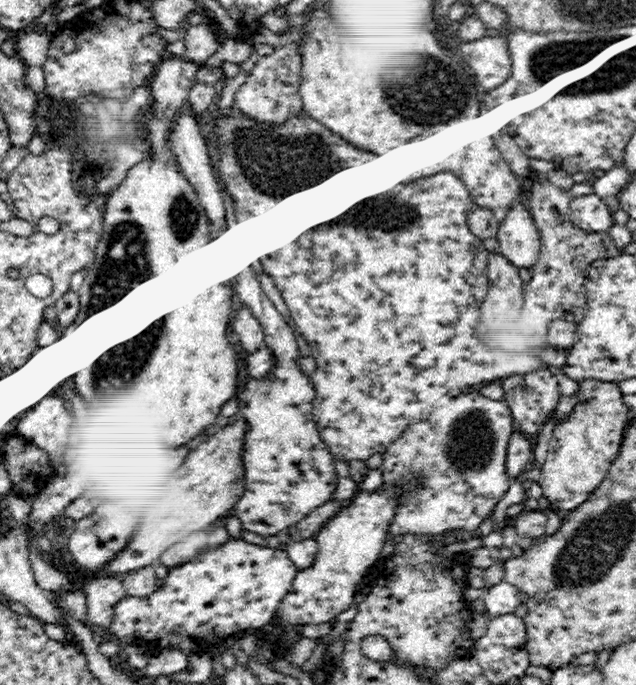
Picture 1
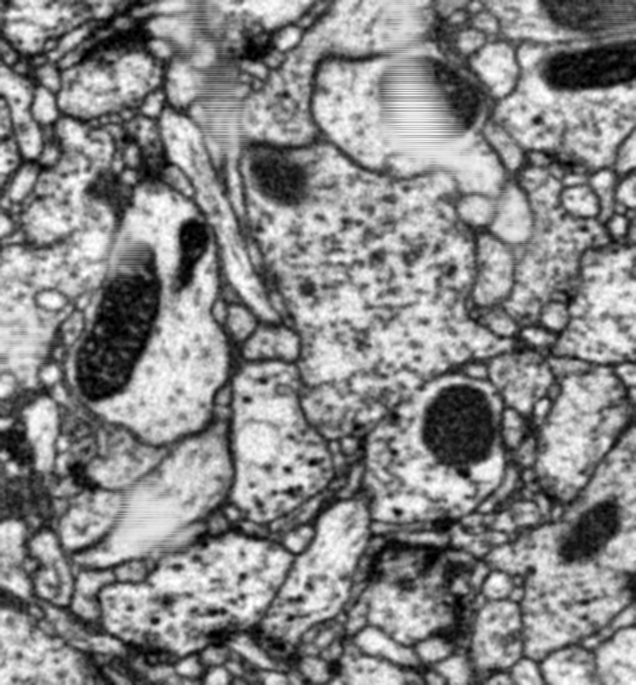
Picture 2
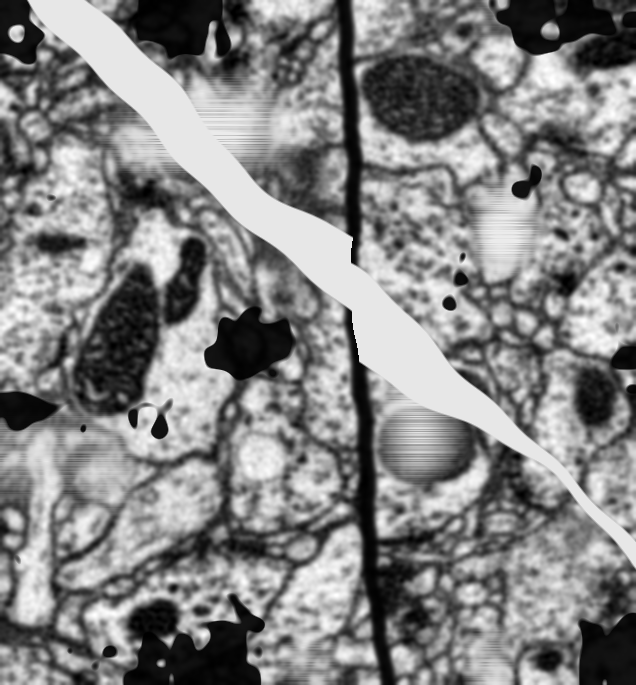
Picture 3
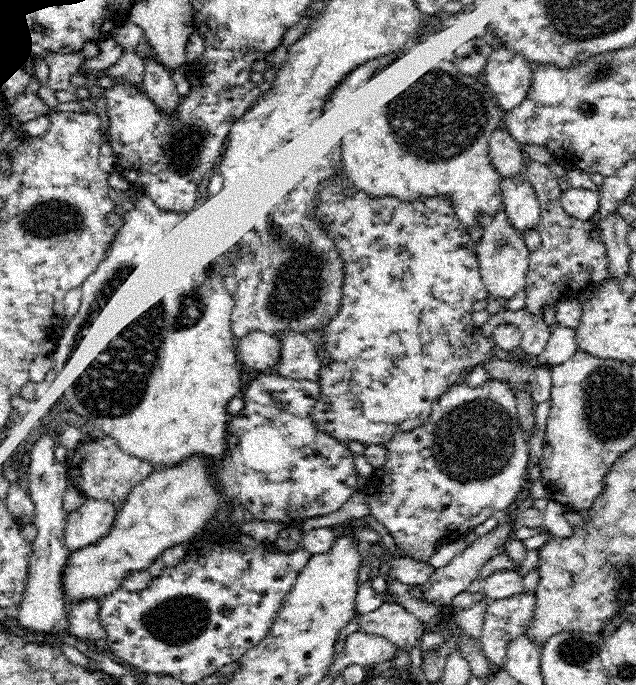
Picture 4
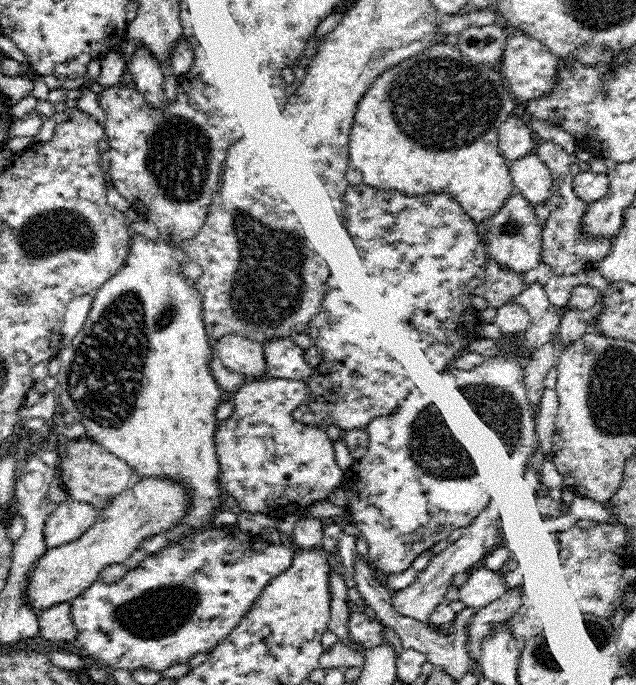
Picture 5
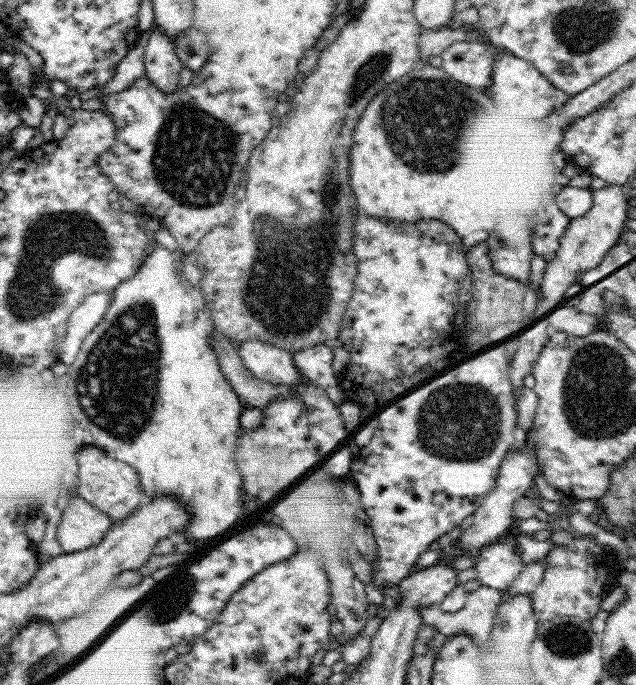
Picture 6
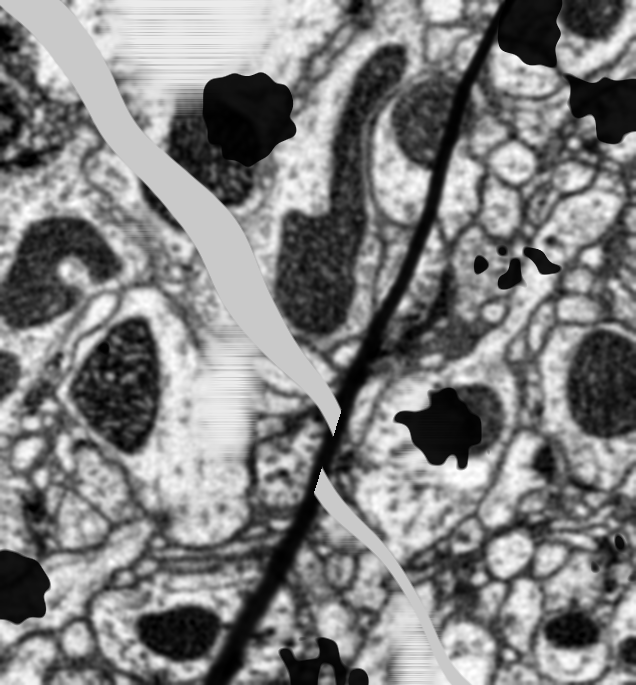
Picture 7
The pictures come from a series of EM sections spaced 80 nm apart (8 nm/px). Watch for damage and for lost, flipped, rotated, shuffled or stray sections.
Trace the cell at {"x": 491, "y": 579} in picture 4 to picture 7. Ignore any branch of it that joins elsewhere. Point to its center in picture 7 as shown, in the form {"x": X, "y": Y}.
{"x": 509, "y": 553}

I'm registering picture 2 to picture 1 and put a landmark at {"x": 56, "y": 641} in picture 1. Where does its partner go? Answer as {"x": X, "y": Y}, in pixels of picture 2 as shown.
{"x": 47, "y": 627}

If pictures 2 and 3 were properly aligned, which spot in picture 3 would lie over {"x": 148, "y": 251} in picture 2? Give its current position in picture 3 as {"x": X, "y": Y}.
{"x": 147, "y": 261}

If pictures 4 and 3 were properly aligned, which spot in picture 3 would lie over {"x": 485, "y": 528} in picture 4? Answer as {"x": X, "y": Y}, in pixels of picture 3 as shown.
{"x": 451, "y": 532}

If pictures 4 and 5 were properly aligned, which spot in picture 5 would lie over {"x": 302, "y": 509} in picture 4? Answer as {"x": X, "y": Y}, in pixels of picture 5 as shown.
{"x": 284, "y": 504}

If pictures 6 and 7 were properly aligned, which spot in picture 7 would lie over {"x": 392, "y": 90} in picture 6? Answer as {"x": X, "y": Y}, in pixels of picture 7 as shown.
{"x": 405, "y": 87}

